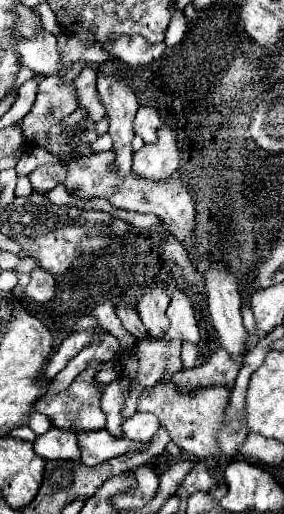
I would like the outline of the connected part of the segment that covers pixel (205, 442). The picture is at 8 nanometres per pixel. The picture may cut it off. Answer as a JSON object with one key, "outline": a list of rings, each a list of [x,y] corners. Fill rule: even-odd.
{"outline":[[[181,340],[169,342],[167,350],[167,366],[165,366],[165,380],[157,382],[153,388],[147,388],[141,392],[137,400],[137,412],[151,412],[159,418],[159,424],[169,430],[173,442],[185,450],[187,454],[193,454],[197,458],[209,458],[219,454],[217,446],[217,432],[225,420],[225,408],[229,402],[229,394],[223,386],[205,386],[205,388],[195,388],[191,392],[181,392],[175,384],[171,384],[167,378],[183,370],[181,362]]]}

